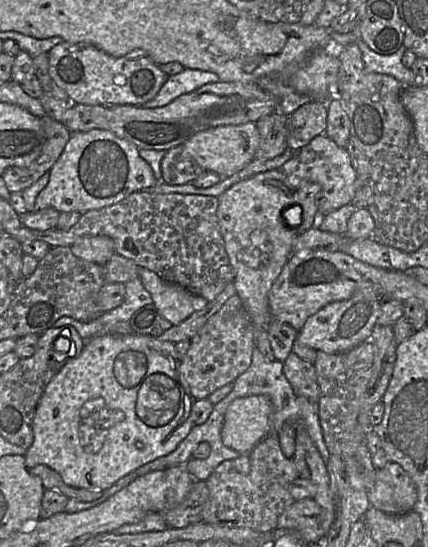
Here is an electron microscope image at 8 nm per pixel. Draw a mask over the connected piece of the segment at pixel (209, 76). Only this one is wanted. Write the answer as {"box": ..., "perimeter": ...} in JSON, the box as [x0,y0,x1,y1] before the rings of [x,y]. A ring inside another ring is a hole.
{"box":[140,68,219,108],"perimeter":[[[185,68],[178,74],[168,76],[158,94],[140,106],[143,108],[165,106],[182,94],[190,93],[207,83],[219,81],[218,75],[213,72]]]}

